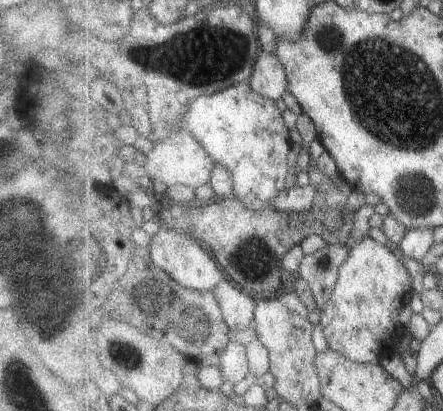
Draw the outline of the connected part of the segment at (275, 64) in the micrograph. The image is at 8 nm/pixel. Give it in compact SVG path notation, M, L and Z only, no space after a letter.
M275 50L275 52L264 51L264 54L260 54L249 80L254 91L274 101L288 92L288 74L276 53Z

